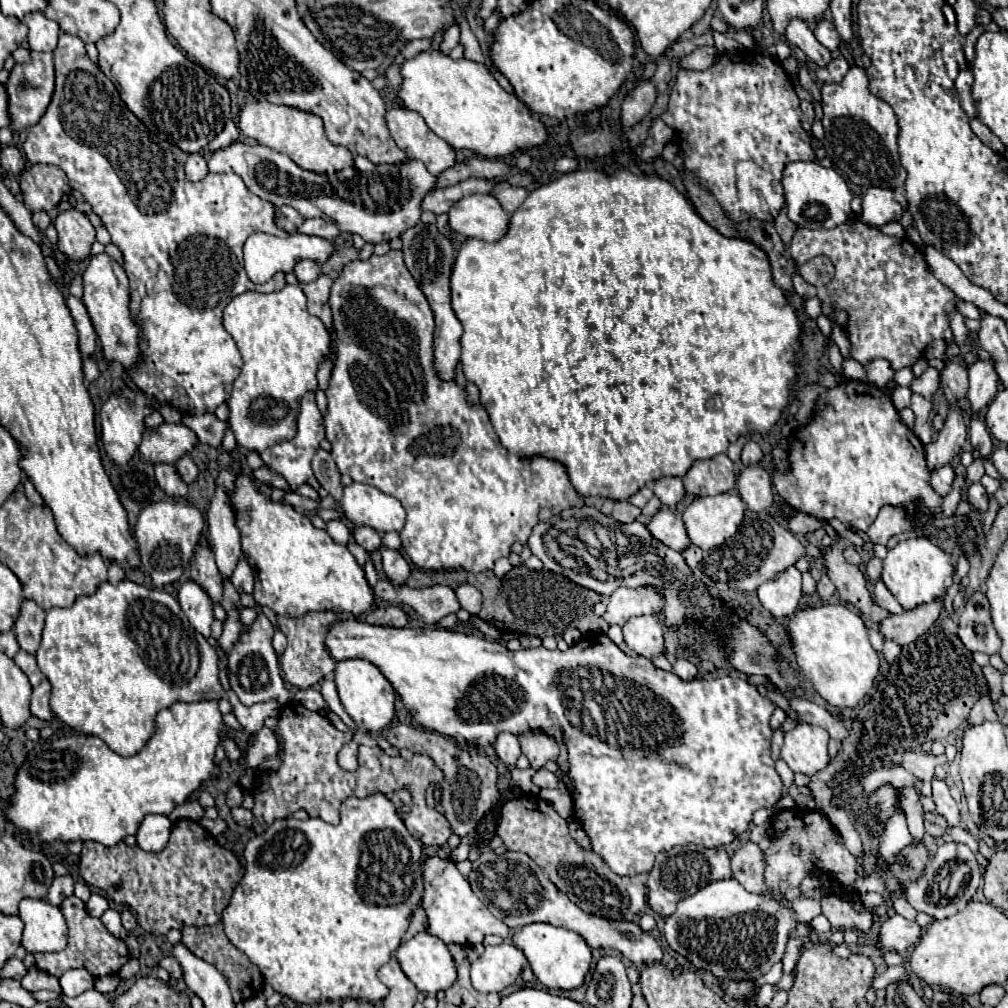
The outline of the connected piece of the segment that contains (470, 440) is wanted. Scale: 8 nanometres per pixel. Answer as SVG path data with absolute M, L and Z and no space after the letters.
M389 250L385 256L371 256L369 260L353 260L353 262L349 262L349 264L345 264L343 266L343 270L341 270L341 274L339 274L339 278L333 282L333 286L331 286L331 294L329 294L329 306L331 306L331 314L333 314L333 328L335 328L335 368L333 368L333 376L331 376L331 382L329 382L329 388L327 388L327 400L329 400L329 414L325 416L325 430L327 430L327 440L333 444L333 450L331 450L331 454L333 454L333 458L335 458L335 462L337 462L337 466L339 466L339 470L341 470L341 474L347 474L347 476L351 476L355 482L361 482L361 484L369 484L369 486L375 486L375 488L379 488L381 492L385 492L385 494L389 494L389 496L395 496L401 504L403 504L403 508L407 510L407 522L405 522L405 528L399 532L401 534L401 542L403 542L403 550L405 550L405 554L419 566L419 568L425 568L425 570L449 570L449 568L465 568L465 570L469 570L469 572L485 572L485 570L491 570L493 568L493 564L495 564L495 560L499 560L499 558L503 558L503 556L509 556L509 552L511 552L511 544L513 542L521 542L521 544L525 544L525 540L529 538L529 532L533 530L533 526L537 524L537 512L539 512L539 508L551 508L551 512L553 514L559 514L561 510L565 510L565 508L573 508L573 506L581 506L583 502L581 502L581 496L577 496L577 492L573 490L573 486L571 486L571 482L569 482L569 476L567 476L567 470L565 470L565 466L561 466L559 462L553 462L553 460L547 460L547 458L543 458L543 456L535 456L535 458L527 458L527 460L521 460L521 458L517 458L517 456L513 456L513 454L509 454L503 446L501 446L501 442L499 442L499 438L497 438L497 434L495 434L495 430L493 430L493 426L491 426L491 422L489 422L489 416L487 416L487 412L485 412L485 408L481 408L481 406L469 406L467 404L467 392L465 392L465 388L459 388L455 382L443 382L437 374L435 374L435 368L433 368L433 328L435 328L435 320L433 320L433 310L429 308L429 302L427 302L427 298L425 298L425 294L421 292L421 288L417 286L417 282L415 282L415 278L409 274L409 270L407 270L407 266L405 266L405 262L403 262L403 250Z

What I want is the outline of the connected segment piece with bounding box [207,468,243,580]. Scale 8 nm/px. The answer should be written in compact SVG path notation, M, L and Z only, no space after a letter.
M227 468L219 470L217 490L207 510L209 544L223 580L231 578L239 558L243 556L241 534L235 526L235 512L229 504L229 490L233 490L233 480L233 472L229 472Z

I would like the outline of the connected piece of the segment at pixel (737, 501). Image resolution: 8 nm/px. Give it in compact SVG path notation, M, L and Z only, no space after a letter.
M737 494L695 498L683 512L683 522L691 542L703 550L721 546L743 522L745 504Z

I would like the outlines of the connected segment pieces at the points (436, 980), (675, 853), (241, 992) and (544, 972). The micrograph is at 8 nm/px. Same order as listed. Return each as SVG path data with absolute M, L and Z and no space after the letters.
M419 932L411 940L403 942L397 948L395 958L405 976L409 976L409 980L427 994L447 990L457 978L447 946L429 932Z
M695 844L675 846L669 852L661 852L657 856L655 866L649 872L647 902L653 908L653 912L661 916L671 916L675 912L677 900L691 896L693 892L697 892L697 888L703 888L713 880L723 880L723 878L731 878L729 854L723 848L701 848Z
M221 922L215 924L215 926L199 926L199 928L197 928L197 926L185 926L181 932L183 932L181 942L183 942L195 956L199 956L201 960L213 964L213 966L227 978L235 1002L239 1002L239 1000L243 1002L243 1000L253 998L255 994L261 992L261 988L263 988L263 976L261 976L259 968L257 968L241 950L237 950L237 948L231 944L231 940L229 940L229 938L225 936L225 932L223 932L223 924L221 924Z
M527 924L513 936L513 944L525 954L537 980L549 990L579 988L589 972L591 948L573 930L557 928L551 924Z

